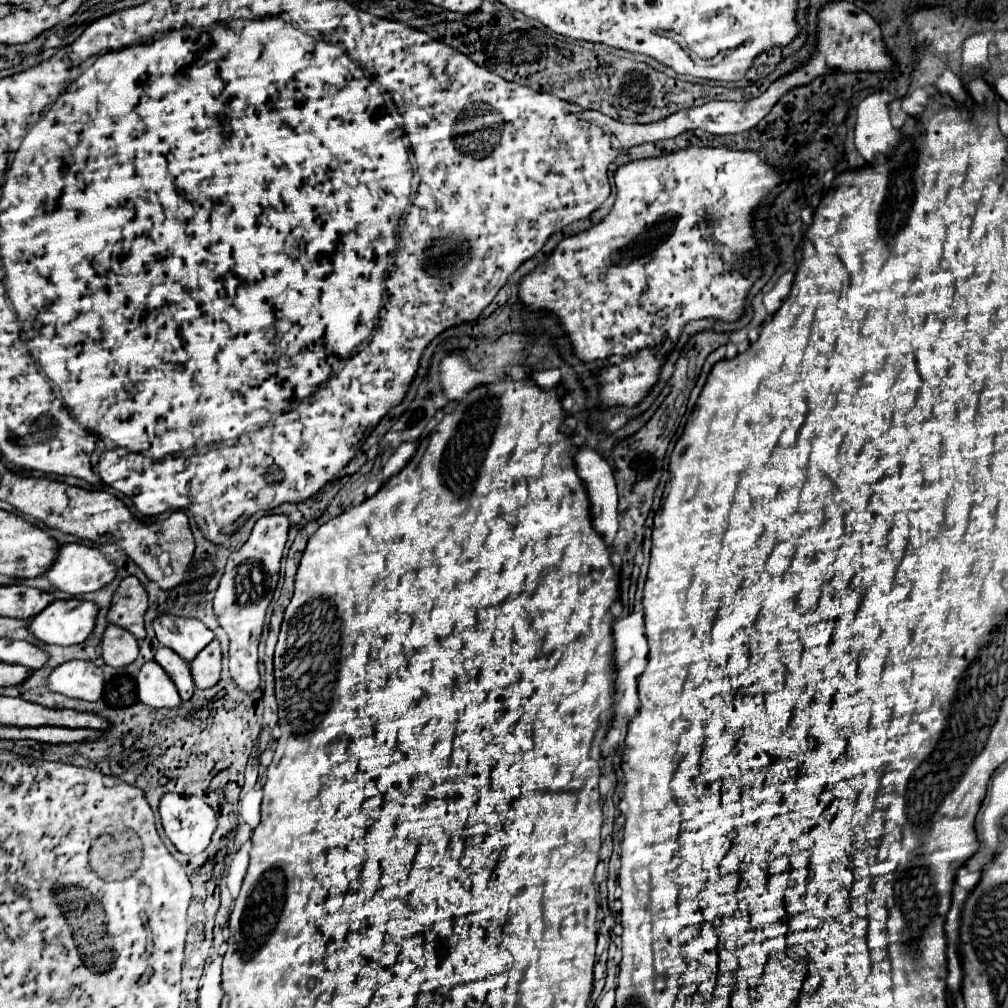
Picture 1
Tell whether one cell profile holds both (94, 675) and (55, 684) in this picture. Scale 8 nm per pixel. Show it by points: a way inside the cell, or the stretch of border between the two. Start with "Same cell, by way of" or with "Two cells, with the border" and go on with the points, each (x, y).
Same cell, by way of (74, 680)

